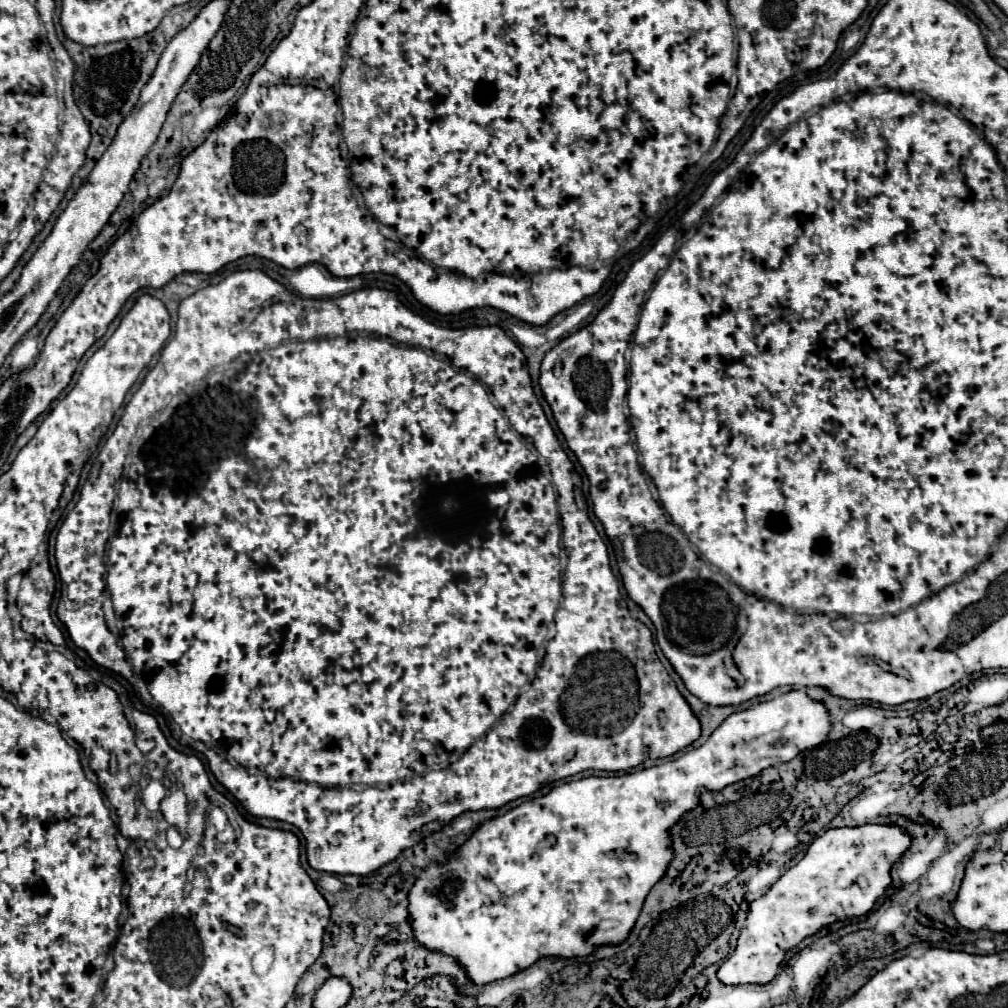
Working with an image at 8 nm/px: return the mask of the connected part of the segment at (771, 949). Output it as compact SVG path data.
M863 824L863 826L851 826L851 828L849 826L829 828L823 836L811 842L801 862L797 862L791 870L787 870L765 896L761 896L759 900L751 904L749 918L747 918L747 930L741 932L735 952L719 968L717 978L723 984L731 984L731 986L769 984L775 978L785 954L791 948L795 948L799 942L817 934L821 928L833 922L865 916L873 908L873 904L885 894L885 890L891 886L893 882L891 868L909 850L911 840L913 840L911 834L905 828L895 826L895 824Z

